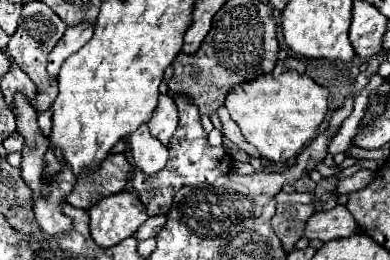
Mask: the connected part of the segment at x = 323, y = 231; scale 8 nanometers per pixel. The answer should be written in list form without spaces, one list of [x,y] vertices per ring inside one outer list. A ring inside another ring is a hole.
[[[336,205],[334,209],[314,213],[306,221],[304,237],[330,241],[330,239],[340,239],[340,237],[350,237],[354,231],[358,231],[358,225],[354,225],[350,211],[344,205]]]

